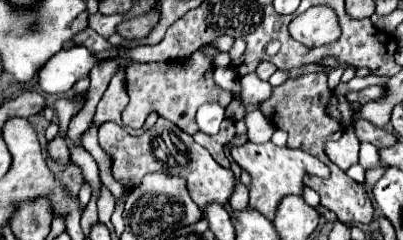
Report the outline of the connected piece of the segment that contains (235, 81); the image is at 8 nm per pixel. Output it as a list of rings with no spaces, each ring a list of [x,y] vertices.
[[[217,68],[217,70],[215,70],[215,82],[219,82],[221,88],[233,92],[235,96],[241,92],[239,76],[237,76],[231,68]]]

